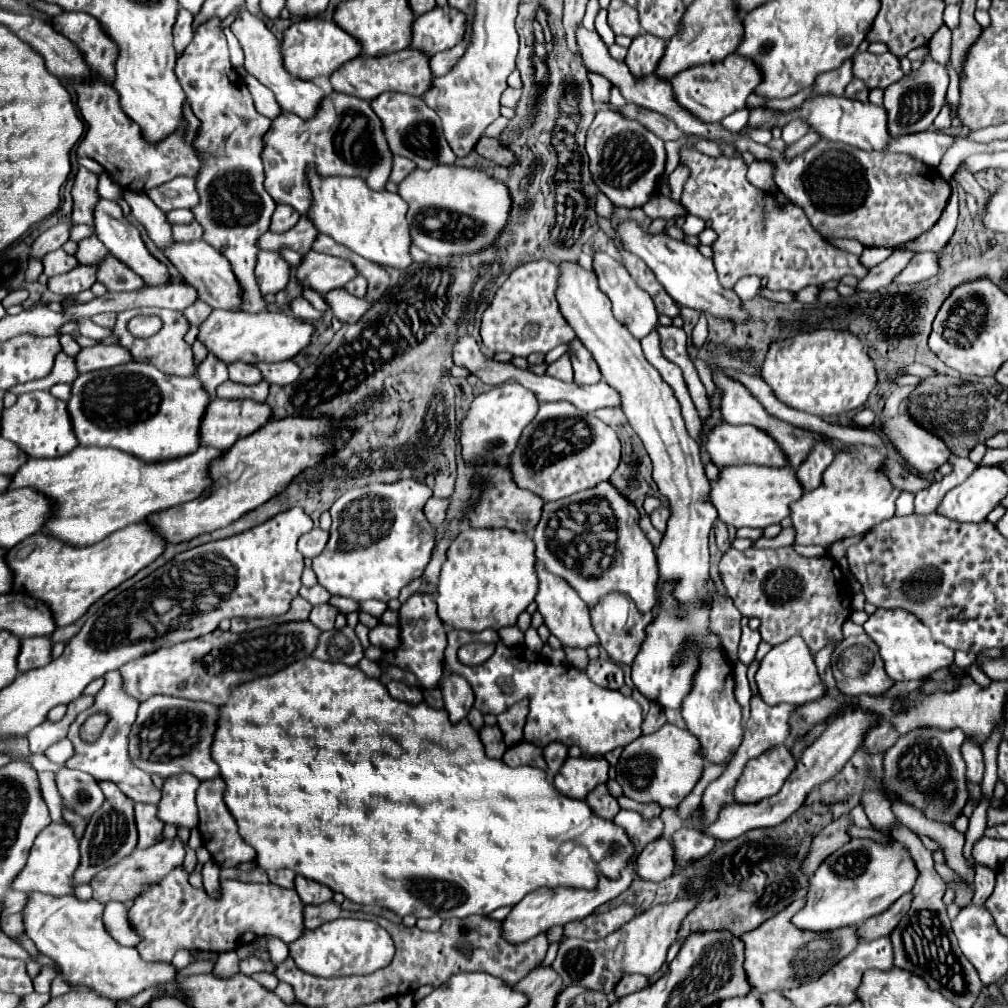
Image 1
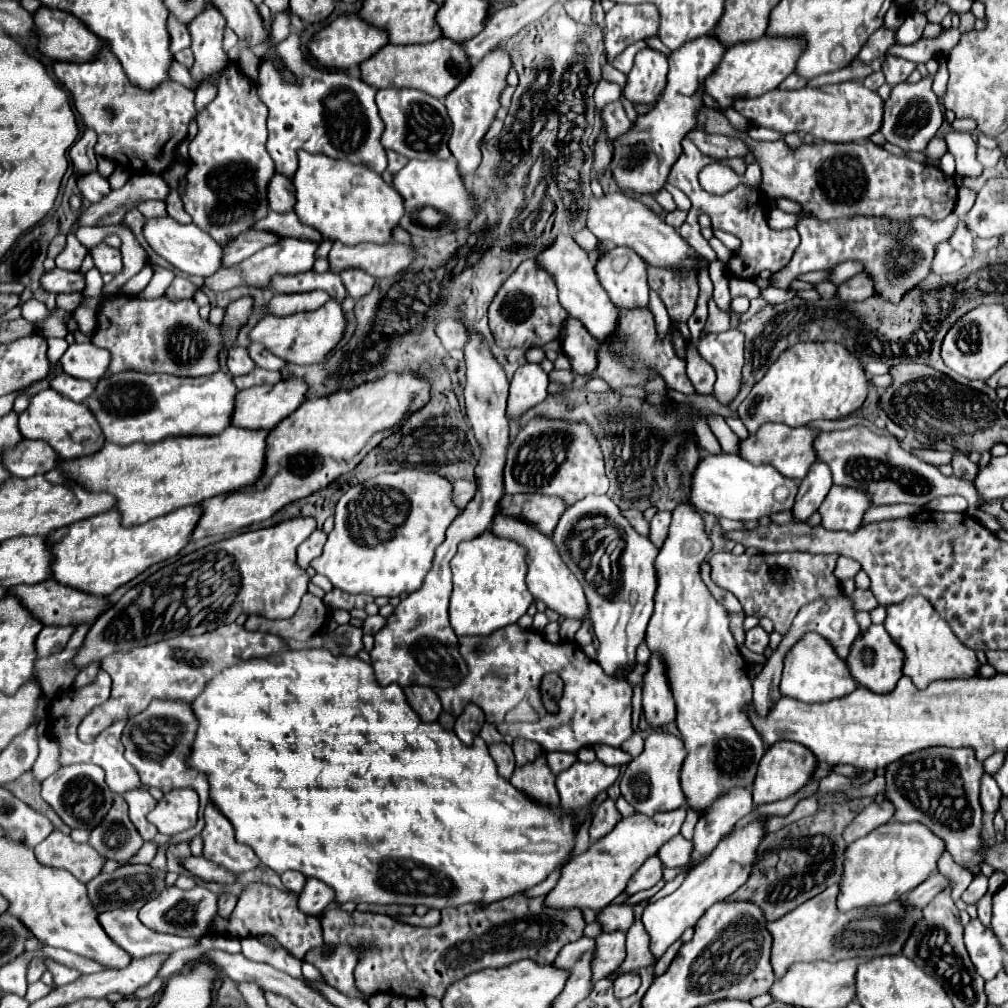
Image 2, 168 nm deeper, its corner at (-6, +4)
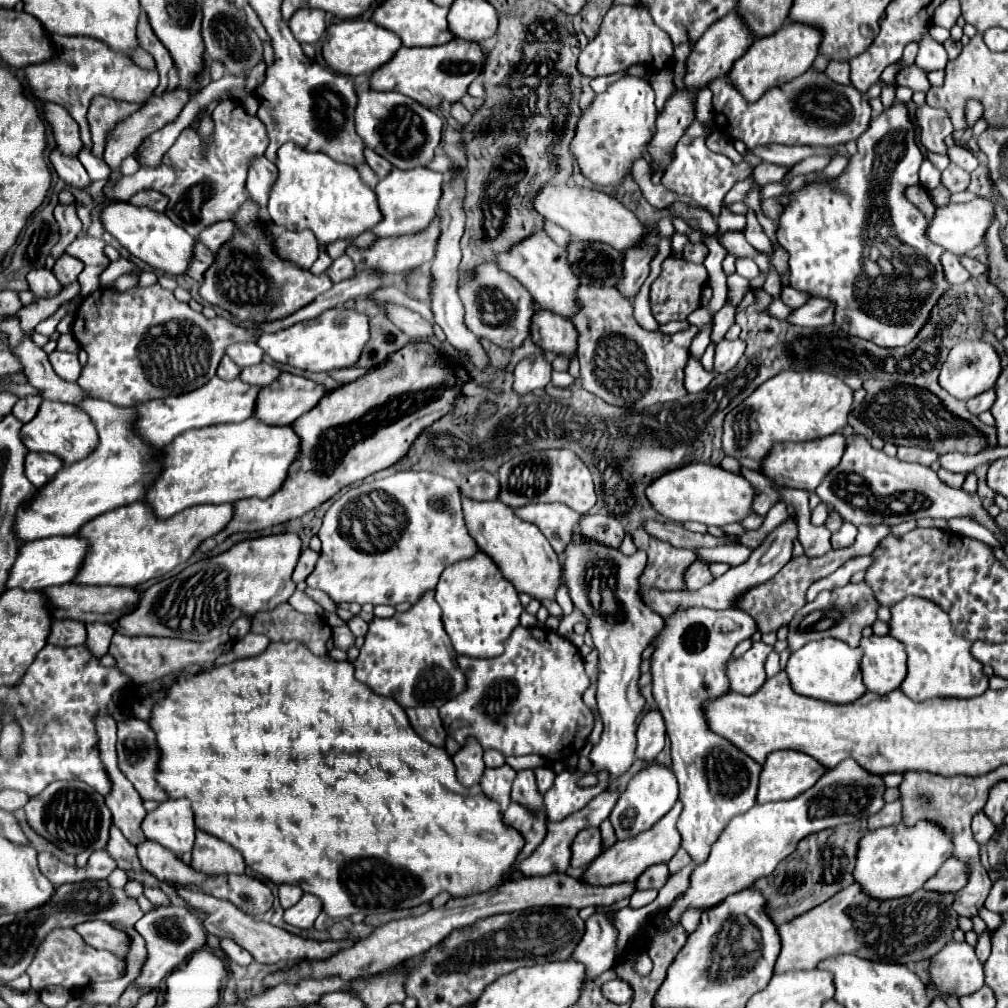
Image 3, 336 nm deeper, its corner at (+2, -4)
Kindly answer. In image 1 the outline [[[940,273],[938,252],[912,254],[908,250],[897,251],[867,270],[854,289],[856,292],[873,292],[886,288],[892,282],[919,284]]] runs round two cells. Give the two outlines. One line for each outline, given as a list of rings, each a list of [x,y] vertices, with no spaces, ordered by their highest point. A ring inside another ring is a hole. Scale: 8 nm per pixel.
[[[908,250],[893,253],[885,261],[867,270],[867,274],[856,282],[854,289],[856,292],[873,292],[888,287],[894,282],[895,276],[903,272],[913,256],[914,254]]]
[[[922,252],[914,254],[902,273],[895,276],[894,282],[902,284],[919,284],[940,273],[940,257],[938,252]]]

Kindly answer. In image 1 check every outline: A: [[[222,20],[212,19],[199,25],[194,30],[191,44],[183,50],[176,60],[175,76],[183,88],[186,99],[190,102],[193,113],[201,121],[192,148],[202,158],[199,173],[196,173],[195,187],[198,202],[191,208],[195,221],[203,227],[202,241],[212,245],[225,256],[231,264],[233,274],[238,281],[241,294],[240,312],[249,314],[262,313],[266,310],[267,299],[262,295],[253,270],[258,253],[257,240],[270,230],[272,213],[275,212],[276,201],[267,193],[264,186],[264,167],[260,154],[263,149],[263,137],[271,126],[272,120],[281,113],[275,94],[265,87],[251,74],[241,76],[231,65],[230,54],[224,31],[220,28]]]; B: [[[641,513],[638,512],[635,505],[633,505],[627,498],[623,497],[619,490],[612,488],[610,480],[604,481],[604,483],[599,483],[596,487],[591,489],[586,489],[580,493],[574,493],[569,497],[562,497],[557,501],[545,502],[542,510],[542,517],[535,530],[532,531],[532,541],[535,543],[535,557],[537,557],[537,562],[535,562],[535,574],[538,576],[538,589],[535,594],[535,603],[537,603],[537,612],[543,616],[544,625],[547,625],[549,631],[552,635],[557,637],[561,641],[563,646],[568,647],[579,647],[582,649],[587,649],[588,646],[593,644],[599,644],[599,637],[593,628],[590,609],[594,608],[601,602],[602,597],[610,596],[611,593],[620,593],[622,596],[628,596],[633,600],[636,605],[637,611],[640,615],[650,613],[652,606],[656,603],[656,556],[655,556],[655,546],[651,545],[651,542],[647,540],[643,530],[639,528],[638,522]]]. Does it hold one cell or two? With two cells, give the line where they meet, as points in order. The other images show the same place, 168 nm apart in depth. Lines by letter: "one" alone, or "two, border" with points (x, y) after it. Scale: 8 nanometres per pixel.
A: two, border (244, 77), (244, 83), (249, 90), (254, 106), (271, 120)
B: two, border (538, 560), (550, 572), (558, 574), (576, 592), (589, 609)

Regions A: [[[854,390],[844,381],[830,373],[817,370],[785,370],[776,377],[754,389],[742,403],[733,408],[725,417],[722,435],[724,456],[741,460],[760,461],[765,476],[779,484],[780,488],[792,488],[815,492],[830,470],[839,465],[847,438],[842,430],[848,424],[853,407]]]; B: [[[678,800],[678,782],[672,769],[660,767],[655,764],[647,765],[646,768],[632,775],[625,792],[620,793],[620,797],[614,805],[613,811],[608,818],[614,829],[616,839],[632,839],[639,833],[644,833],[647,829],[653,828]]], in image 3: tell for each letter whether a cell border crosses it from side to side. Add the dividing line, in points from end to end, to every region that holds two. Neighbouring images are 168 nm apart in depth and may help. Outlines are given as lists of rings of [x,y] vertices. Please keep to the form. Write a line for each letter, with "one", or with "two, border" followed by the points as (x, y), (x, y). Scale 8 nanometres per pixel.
A: two, border (841, 432), (833, 432), (811, 440), (776, 443), (761, 463)
B: one

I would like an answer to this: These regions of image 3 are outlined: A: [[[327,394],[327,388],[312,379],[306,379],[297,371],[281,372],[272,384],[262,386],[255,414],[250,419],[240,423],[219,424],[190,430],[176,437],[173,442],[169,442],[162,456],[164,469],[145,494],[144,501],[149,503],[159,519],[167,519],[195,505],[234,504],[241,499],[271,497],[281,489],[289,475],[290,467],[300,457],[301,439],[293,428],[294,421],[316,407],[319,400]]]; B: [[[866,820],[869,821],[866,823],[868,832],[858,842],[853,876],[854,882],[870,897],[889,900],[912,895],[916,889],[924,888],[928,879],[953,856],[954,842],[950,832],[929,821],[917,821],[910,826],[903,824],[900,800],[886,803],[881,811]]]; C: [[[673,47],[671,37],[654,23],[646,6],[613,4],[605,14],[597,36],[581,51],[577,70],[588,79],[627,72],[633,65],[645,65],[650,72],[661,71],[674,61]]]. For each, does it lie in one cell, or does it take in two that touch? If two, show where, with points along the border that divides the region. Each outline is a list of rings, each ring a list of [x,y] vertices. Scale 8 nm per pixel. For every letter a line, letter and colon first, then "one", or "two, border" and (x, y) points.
A: two, border (253, 416), (267, 424), (292, 424)
B: two, border (902, 822), (885, 826), (868, 830)
C: one

